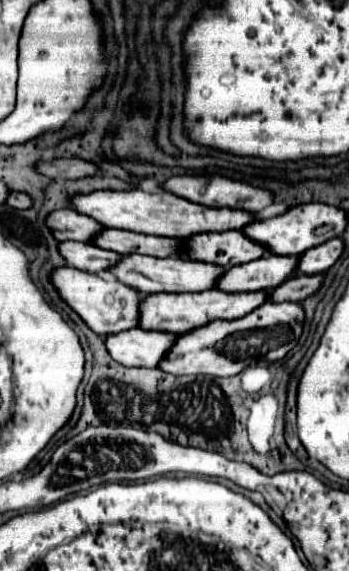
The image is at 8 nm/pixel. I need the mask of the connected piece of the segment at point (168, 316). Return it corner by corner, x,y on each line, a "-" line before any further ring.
217,289
201,293
153,293
139,301
139,327
173,335
187,333
215,319
237,319
265,303
265,293
221,293

